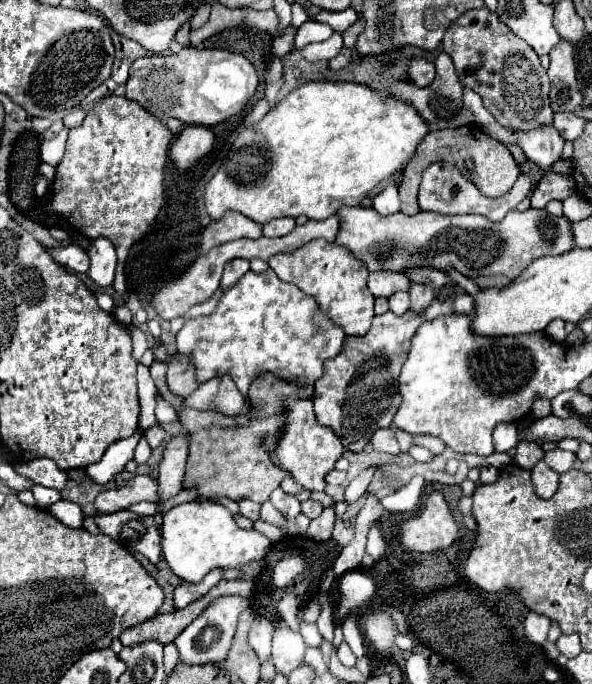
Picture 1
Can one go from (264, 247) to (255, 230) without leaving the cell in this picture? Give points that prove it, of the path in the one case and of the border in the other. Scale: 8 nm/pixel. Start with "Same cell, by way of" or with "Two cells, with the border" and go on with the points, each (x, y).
Two cells, with the border (201, 254), (208, 254), (216, 246), (221, 246), (234, 240), (255, 240), (263, 235)

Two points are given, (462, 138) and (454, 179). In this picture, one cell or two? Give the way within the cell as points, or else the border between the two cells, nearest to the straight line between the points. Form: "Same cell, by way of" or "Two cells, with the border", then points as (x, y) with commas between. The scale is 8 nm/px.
Two cells, with the border (419, 210), (417, 193), (421, 177), (426, 168), (429, 168), (430, 164), (433, 163), (455, 164), (473, 181), (484, 196), (499, 198), (507, 193)

